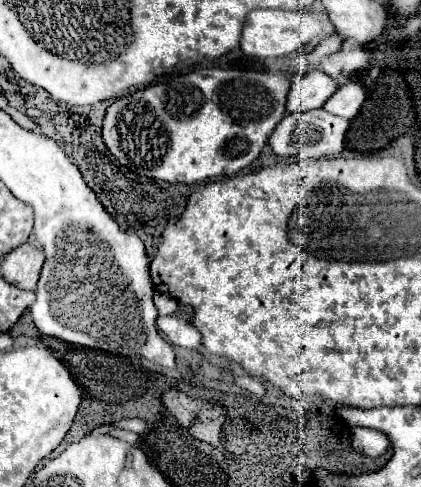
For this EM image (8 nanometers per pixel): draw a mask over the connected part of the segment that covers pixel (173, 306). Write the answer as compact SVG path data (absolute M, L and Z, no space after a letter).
M158 290L155 291L153 301L160 316L174 314L178 309L178 302L174 298Z

